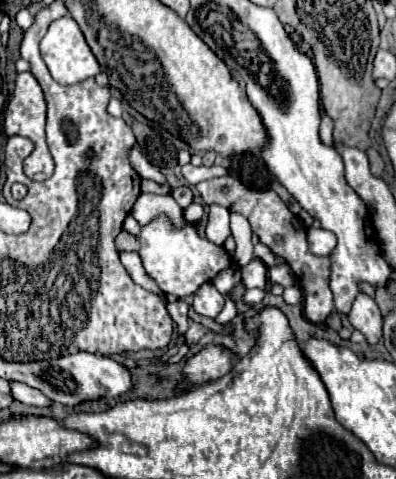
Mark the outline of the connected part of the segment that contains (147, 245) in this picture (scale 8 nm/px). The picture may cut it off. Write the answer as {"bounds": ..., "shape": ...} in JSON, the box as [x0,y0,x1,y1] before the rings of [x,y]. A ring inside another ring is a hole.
{"bounds":[140,217,236,299],"shape":[[[158,217],[156,221],[148,223],[146,227],[142,227],[140,231],[140,255],[142,255],[142,265],[146,269],[146,273],[156,281],[156,285],[166,293],[166,295],[174,295],[178,299],[194,295],[200,285],[214,281],[214,277],[230,267],[236,267],[232,255],[220,247],[210,243],[208,239],[202,239],[192,225],[186,225],[184,229],[172,229],[170,221],[166,217]],[[146,255],[152,255],[146,257]]]}

